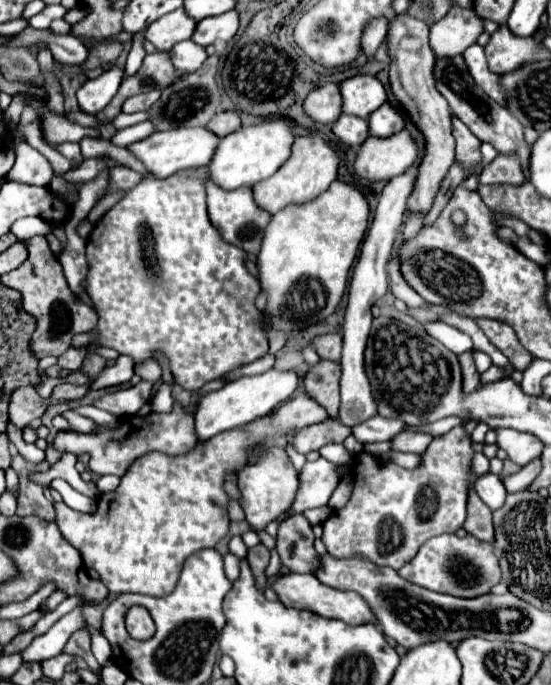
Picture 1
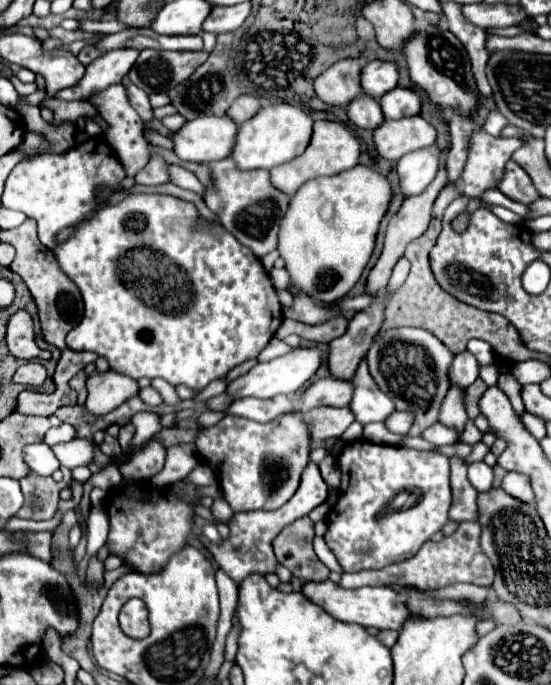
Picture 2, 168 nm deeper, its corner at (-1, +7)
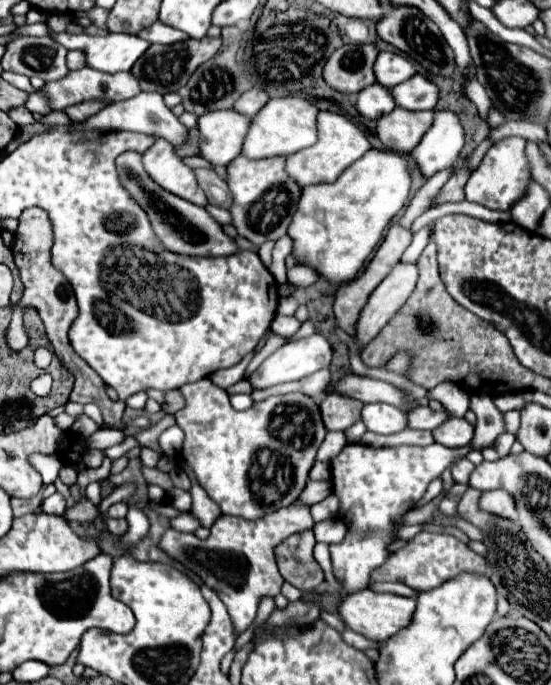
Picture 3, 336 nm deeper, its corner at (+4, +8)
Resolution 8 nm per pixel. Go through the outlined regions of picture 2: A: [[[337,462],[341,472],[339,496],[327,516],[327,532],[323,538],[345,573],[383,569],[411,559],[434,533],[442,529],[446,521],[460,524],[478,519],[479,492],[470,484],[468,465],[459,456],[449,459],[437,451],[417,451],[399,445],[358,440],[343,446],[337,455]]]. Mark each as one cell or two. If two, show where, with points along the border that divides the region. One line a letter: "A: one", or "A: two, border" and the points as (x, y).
A: two, border (449, 459), (449, 486), (451, 493), (448, 509), (449, 519)

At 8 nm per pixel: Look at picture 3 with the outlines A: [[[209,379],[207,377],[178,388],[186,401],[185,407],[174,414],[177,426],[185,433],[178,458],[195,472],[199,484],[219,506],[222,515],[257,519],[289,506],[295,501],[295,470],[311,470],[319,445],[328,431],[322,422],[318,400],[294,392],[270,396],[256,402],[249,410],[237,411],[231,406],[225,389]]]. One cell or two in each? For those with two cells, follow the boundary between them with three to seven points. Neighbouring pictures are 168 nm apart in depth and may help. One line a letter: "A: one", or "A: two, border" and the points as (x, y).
A: one

